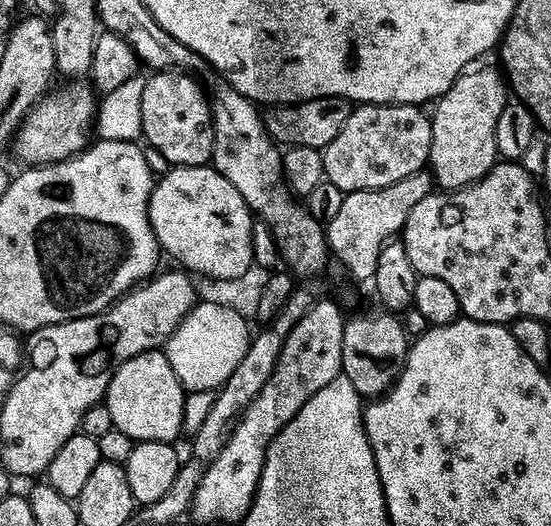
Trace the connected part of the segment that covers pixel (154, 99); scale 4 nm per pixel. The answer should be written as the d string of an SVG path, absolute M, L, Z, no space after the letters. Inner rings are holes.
M154 72L145 79L144 94L140 100L141 115L143 117L143 139L150 141L149 149L159 154L164 161L175 166L204 166L211 161L214 152L214 129L210 127L210 100L202 94L174 94L170 87L171 75L166 72Z

